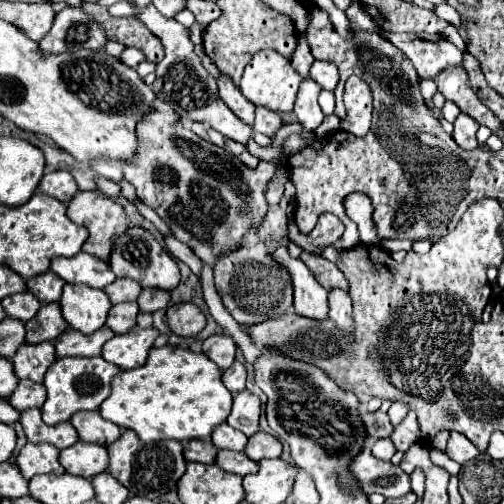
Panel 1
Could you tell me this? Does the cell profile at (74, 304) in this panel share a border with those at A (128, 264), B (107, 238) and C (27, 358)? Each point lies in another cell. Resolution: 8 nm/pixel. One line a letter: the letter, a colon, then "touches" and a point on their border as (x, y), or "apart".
A: apart
B: apart
C: apart

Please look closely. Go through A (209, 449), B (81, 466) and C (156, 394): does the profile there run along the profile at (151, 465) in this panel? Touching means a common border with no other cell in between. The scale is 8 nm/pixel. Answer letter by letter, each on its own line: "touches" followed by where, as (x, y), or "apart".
A: touches (183, 454)
B: touches (108, 458)
C: touches (153, 441)

